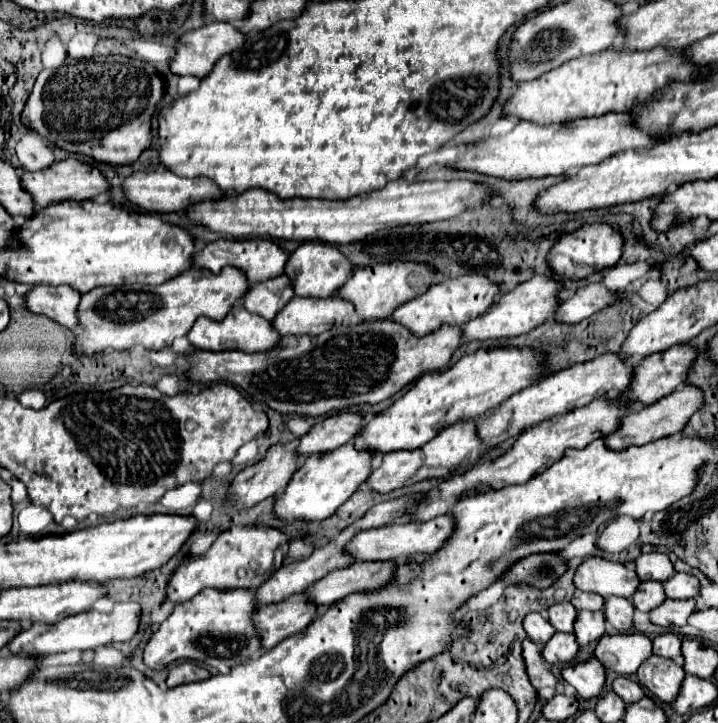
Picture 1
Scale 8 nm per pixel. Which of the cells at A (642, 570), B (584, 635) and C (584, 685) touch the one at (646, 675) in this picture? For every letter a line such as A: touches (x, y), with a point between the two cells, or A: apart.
A: apart
B: apart
C: apart

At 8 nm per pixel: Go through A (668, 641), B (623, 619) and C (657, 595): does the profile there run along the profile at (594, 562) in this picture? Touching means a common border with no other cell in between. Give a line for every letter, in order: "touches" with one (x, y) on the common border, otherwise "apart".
A: apart
B: touches (619, 595)
C: touches (636, 590)

